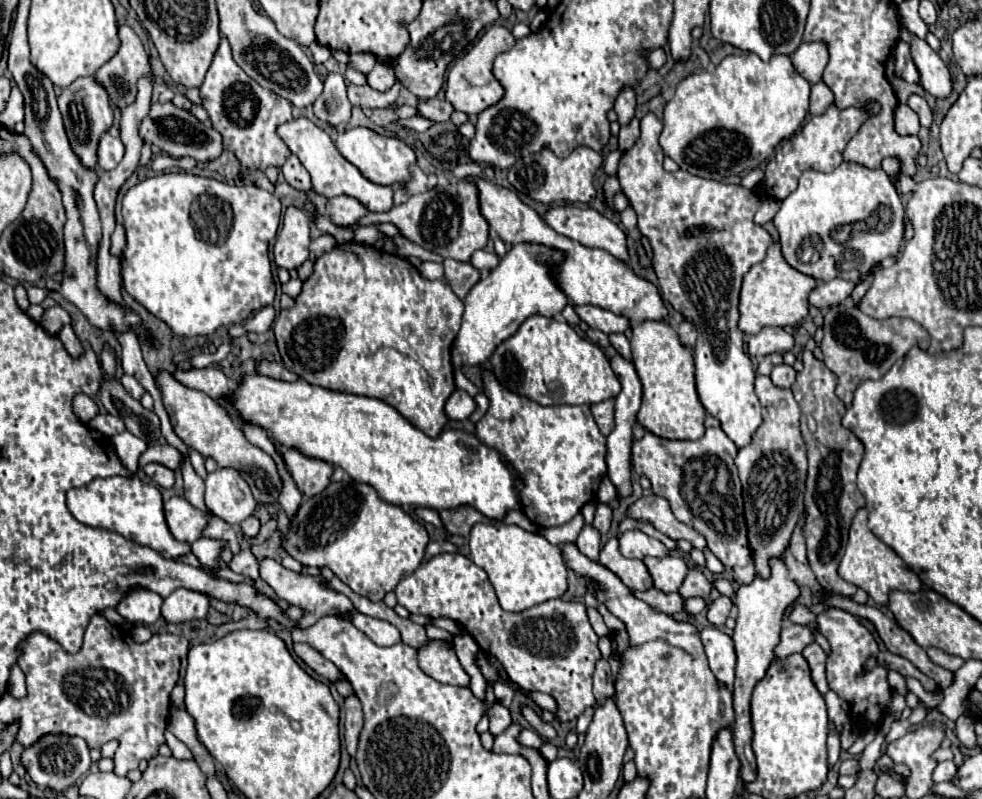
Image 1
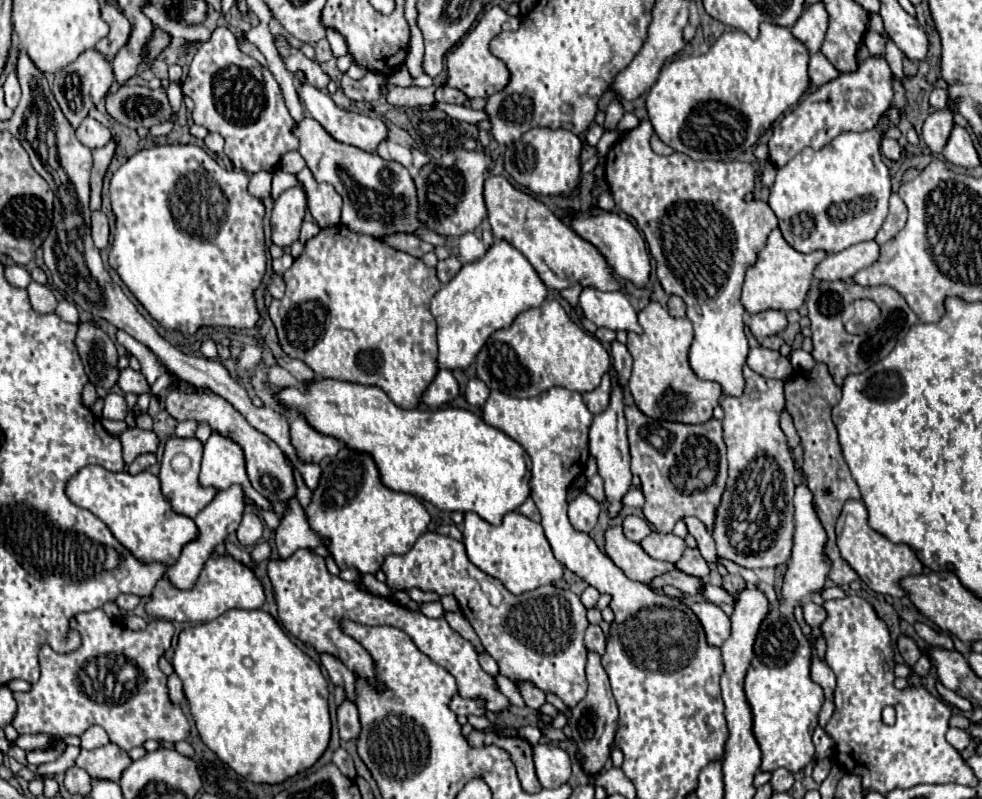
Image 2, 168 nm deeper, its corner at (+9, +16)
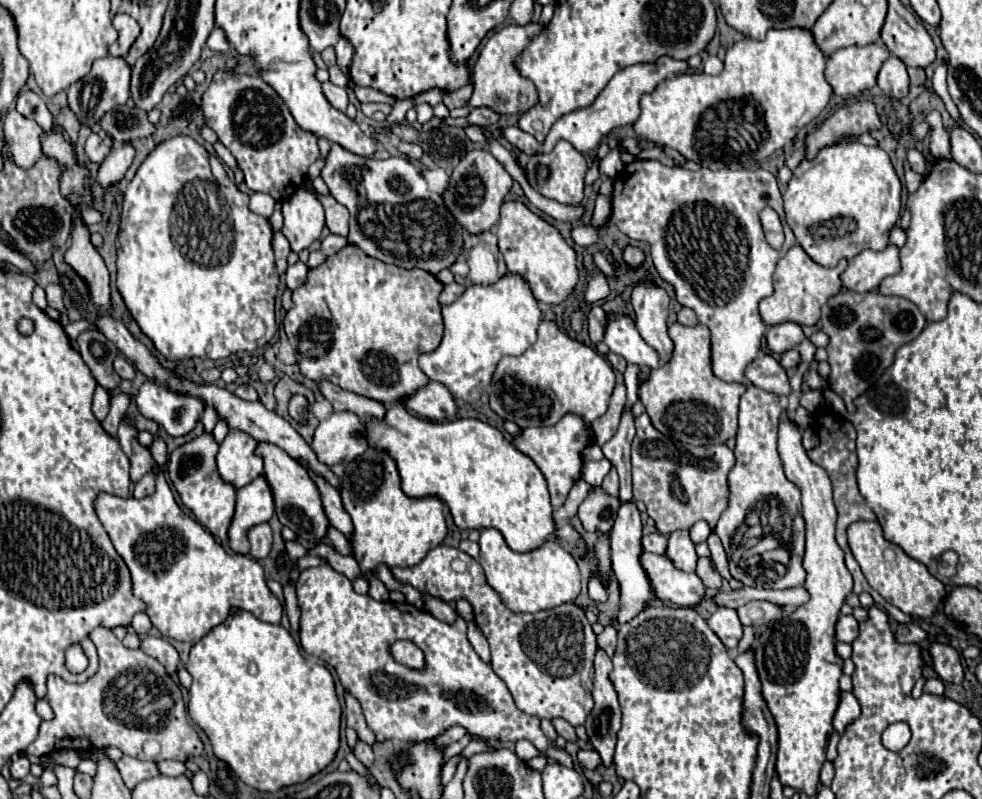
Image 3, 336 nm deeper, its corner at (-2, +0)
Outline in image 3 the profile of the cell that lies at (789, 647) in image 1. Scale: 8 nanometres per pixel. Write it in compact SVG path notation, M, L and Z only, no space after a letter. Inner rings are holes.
M839 616L835 624L835 640L837 642L851 642L859 634L859 624L853 616Z

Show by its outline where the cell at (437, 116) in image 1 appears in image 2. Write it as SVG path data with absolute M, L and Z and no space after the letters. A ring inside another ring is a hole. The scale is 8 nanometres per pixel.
M440 86L436 90L436 102L448 102L448 104L464 104L468 98L464 96L464 92L450 88L450 86Z

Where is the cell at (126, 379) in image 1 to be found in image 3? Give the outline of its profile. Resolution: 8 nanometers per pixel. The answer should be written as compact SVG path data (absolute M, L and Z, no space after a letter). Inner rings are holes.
M151 380L139 388L135 402L139 412L163 426L169 436L185 436L191 432L205 408L199 398L171 392Z

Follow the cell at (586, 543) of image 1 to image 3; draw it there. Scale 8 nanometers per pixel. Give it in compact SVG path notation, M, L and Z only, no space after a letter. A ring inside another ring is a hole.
M593 488L593 492L579 506L579 520L587 532L605 534L611 530L617 510L619 498L607 496L601 488Z

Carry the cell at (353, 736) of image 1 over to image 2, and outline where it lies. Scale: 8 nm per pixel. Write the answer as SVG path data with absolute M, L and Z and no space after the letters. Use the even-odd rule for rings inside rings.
M344 702L338 708L338 730L342 740L358 738L360 734L360 720L358 720L358 708L352 702Z

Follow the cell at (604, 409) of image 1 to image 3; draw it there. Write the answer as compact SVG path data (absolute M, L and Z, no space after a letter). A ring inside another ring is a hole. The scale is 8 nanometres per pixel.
M617 372L617 386L613 390L609 410L593 422L595 444L603 446L607 440L611 440L611 436L615 436L615 432L619 428L621 414L623 414L623 406L625 406L625 384L623 384L623 374Z

